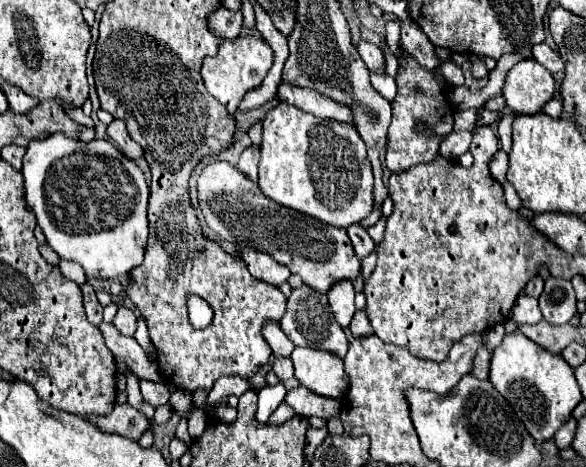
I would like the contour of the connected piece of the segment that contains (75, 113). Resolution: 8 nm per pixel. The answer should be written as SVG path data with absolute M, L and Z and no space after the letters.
M64 103L62 104L62 107L65 113L79 124L87 126L89 128L95 127L91 117L86 116L83 113L81 107L73 108L73 106L70 103Z

